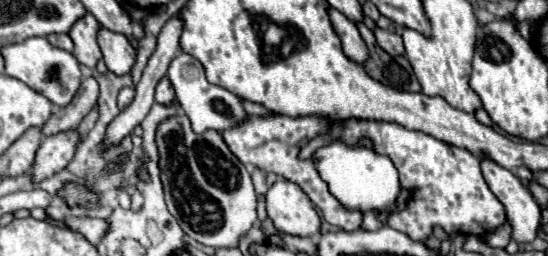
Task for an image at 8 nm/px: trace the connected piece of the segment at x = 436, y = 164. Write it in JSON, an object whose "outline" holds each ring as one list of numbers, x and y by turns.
{"outline":[[342,120,342,132,338,136,338,140,344,140,344,144,352,144,352,146,360,146,360,140,368,138,372,142,372,150,376,154,388,156,400,176,400,186,402,190,410,192,410,198,406,202,406,208,402,212,396,212,388,218,388,226,404,232,406,236,410,236,412,240,428,240,432,236,432,228,440,226,444,228,448,234,476,234,476,236,484,236,486,232,502,226,506,222,506,212,504,206,500,204,500,200,490,192,482,172,480,172,480,160,476,156,472,156,468,150,464,148,456,148,452,144,446,144,434,136,428,136,424,132,414,132,408,130,396,122,376,122,376,120]]}

